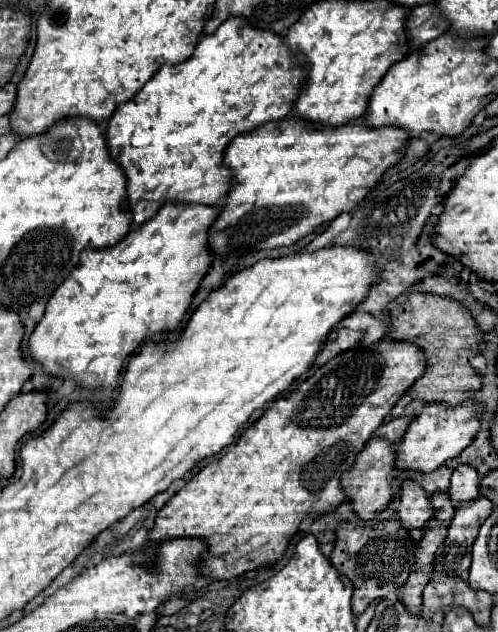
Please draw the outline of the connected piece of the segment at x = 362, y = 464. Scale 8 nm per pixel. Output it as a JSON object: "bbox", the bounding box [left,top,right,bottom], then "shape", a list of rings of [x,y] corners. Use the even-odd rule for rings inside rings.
{"bbox":[343,438,397,520],"shape":[[[373,438],[369,440],[369,444],[359,452],[355,466],[351,468],[351,472],[343,474],[343,486],[347,490],[347,496],[353,502],[355,512],[363,518],[363,520],[371,520],[377,516],[377,512],[385,510],[387,504],[393,500],[393,476],[395,476],[395,460],[397,460],[397,442],[389,442],[387,438]]]}

